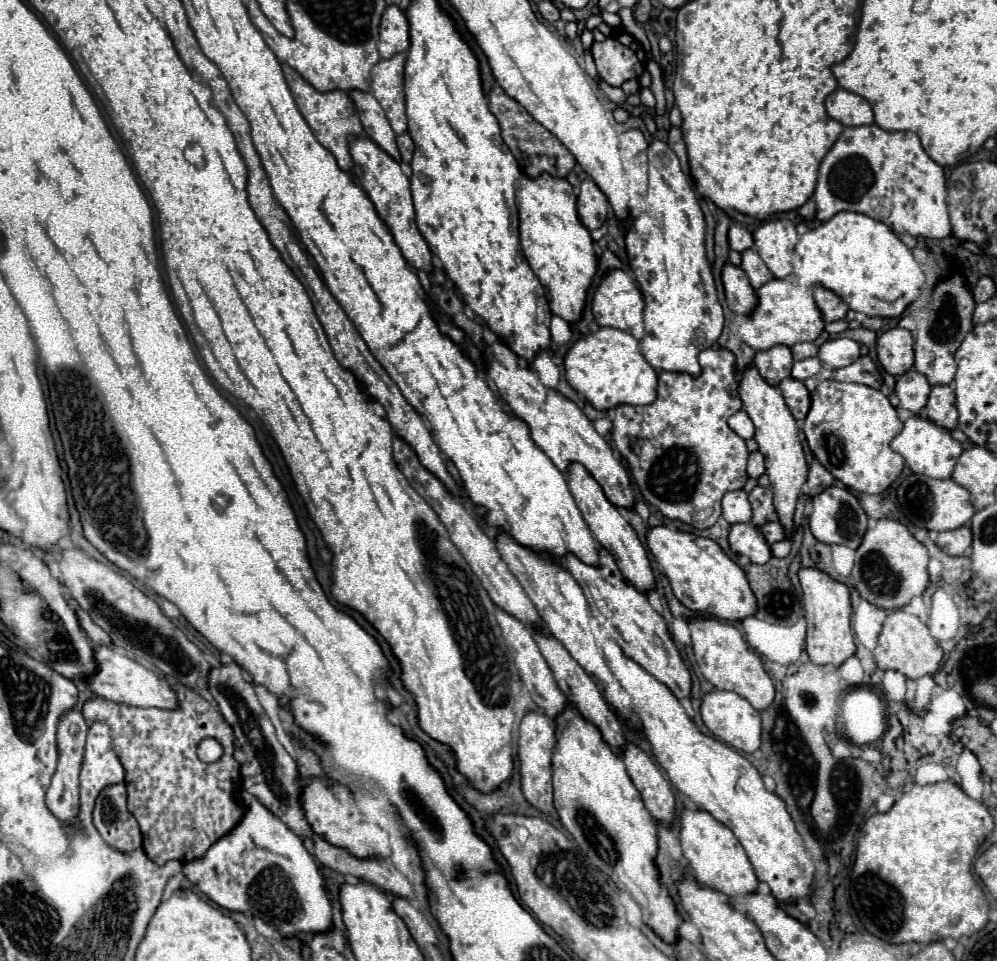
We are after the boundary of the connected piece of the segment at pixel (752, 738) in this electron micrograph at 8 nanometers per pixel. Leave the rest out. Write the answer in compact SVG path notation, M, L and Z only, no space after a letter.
M712 690L704 696L702 700L702 708L700 708L702 720L708 726L708 730L720 738L722 742L726 742L728 746L734 746L736 750L742 750L746 754L752 754L760 748L760 732L762 732L762 722L760 722L760 712L752 708L752 704L742 698L736 692L720 692L720 690Z

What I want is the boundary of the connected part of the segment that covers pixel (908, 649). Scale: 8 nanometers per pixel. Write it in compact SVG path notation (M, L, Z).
M896 608L884 620L874 658L880 670L896 670L902 672L906 678L922 678L926 674L934 674L940 668L942 648L930 636L928 626L918 616L908 614L902 608Z

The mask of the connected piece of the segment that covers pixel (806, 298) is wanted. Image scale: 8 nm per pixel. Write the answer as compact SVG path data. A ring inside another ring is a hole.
M788 278L770 280L768 284L756 290L758 306L750 316L742 316L740 320L740 338L750 344L754 350L768 350L772 346L784 344L794 346L798 342L814 342L824 330L824 318L820 318L820 310L816 310L816 302L812 298L812 286L794 284Z

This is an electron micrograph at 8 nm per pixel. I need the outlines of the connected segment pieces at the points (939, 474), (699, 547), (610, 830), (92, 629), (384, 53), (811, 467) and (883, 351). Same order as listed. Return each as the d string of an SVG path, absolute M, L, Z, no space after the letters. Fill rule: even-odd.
M912 416L904 422L902 432L892 440L892 450L898 452L908 468L914 474L924 474L930 478L950 478L954 472L954 466L960 458L960 454L964 452L964 446L952 438L952 434L940 426L936 426L934 422L930 422L928 418L922 416Z
M656 526L648 532L646 546L656 560L659 573L669 580L674 596L688 610L708 616L712 614L728 622L742 622L744 618L756 614L758 604L754 592L750 590L746 572L732 562L714 540Z
M570 704L566 712L556 718L556 748L552 756L554 770L554 806L560 822L574 836L578 848L604 874L614 876L612 868L620 864L624 874L642 890L646 898L644 924L654 930L668 944L678 944L682 916L676 910L666 886L660 882L656 866L658 828L650 812L644 808L640 792L632 784L620 756L602 740L598 728L588 724Z
M72 600L72 606L78 610L80 624L82 624L82 628L86 630L86 634L88 634L90 642L92 642L92 644L98 644L98 642L102 642L102 644L106 644L106 646L112 646L112 642L110 642L110 636L108 636L108 634L106 634L102 628L98 628L98 626L96 626L96 624L90 620L90 616L78 608L78 604L76 604L74 600Z
M392 4L386 8L380 22L380 40L378 50L382 58L392 58L398 52L410 48L410 24L400 6Z
M810 458L808 460L808 482L806 482L810 488L810 494L816 496L820 492L818 488L828 488L832 482L834 482L832 474L816 458Z
M900 326L886 330L878 338L876 348L882 368L892 376L906 374L914 366L914 338L910 330Z

